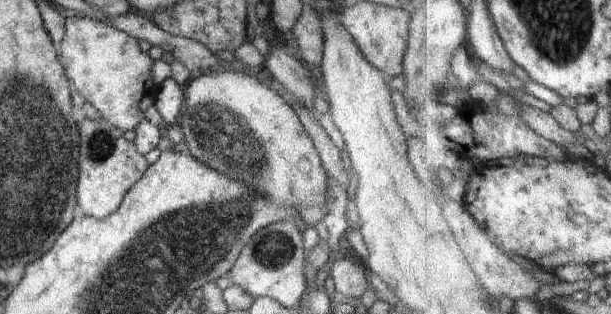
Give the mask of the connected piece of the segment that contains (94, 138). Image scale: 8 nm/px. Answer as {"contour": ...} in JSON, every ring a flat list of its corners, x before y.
{"contour":[[85,118,79,122,80,131,80,179,77,183,77,203,90,217,104,219,120,207,126,192,144,175,148,169,146,158,136,149,135,143,124,138,124,132,104,118]]}

